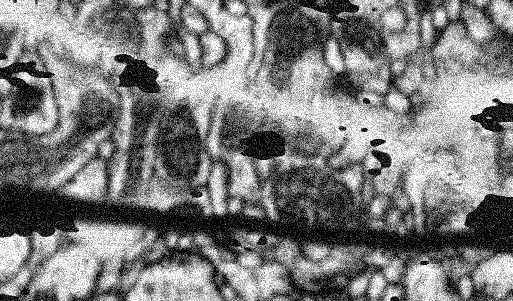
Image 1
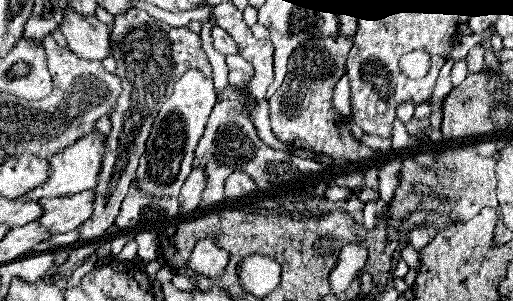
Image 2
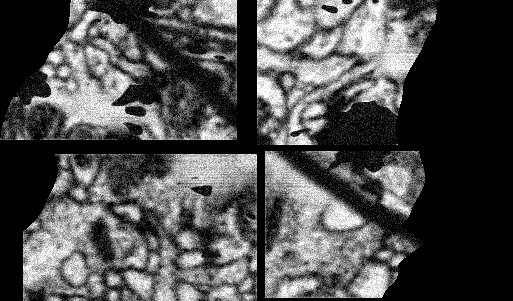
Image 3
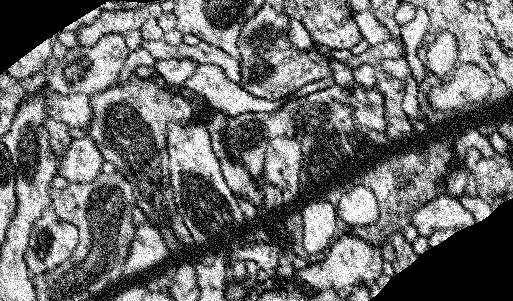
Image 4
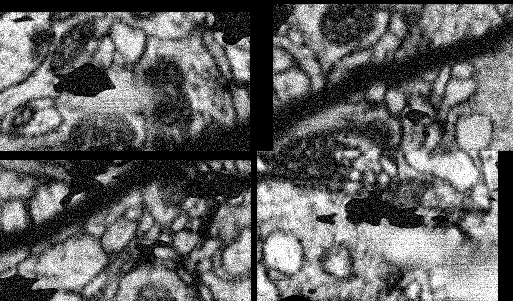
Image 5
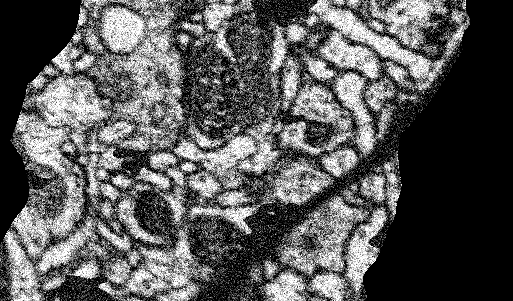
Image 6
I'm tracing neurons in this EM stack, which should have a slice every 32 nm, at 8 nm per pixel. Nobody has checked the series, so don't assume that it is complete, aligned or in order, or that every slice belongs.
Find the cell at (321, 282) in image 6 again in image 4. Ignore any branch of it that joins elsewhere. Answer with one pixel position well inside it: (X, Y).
(77, 111)

